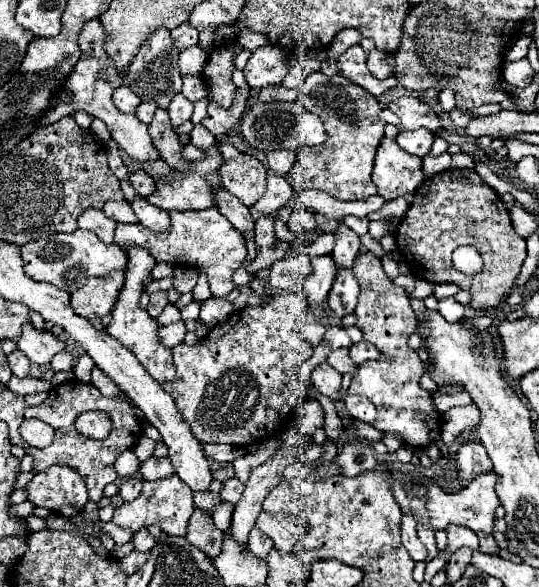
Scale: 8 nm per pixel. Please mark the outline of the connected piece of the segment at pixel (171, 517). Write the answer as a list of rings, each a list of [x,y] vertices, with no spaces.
[[[174,475],[174,477],[158,479],[158,481],[144,481],[140,495],[134,501],[124,503],[114,511],[112,523],[116,523],[122,529],[142,529],[148,525],[158,525],[168,535],[184,537],[188,519],[192,513],[194,513],[192,489],[184,481],[180,481],[178,475]]]

